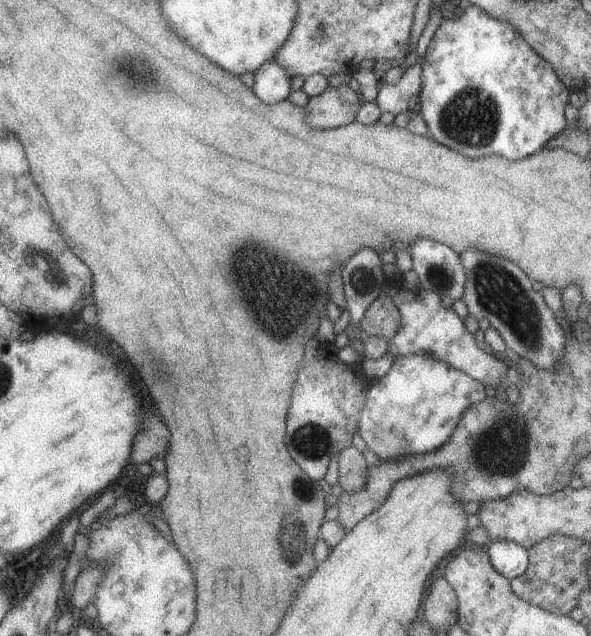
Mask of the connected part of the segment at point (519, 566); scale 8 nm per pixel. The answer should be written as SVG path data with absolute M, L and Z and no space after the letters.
M493 541L484 549L491 561L491 567L507 580L523 575L527 568L527 551L513 541Z

